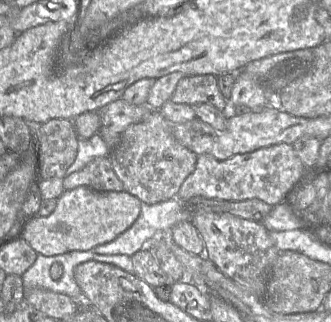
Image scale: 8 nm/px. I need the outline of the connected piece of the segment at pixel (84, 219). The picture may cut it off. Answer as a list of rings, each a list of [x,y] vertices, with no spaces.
[[[85,186],[64,190],[55,210],[48,216],[36,215],[27,220],[20,236],[43,256],[92,250],[125,232],[138,218],[141,205],[141,200],[125,191],[102,192]]]

